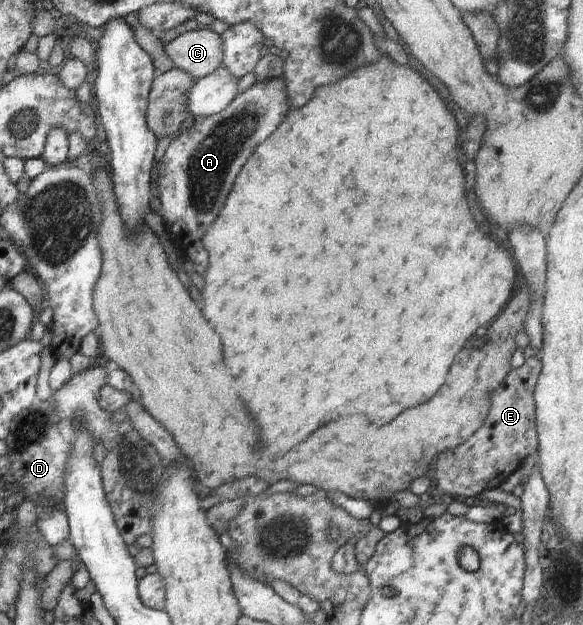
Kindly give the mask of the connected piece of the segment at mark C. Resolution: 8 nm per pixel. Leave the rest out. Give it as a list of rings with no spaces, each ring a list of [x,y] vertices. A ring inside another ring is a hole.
[[[208,27],[197,28],[186,32],[174,40],[164,45],[166,56],[174,63],[174,68],[184,70],[192,78],[202,78],[211,72],[218,70],[222,66],[224,50],[222,50],[222,40],[218,33],[211,31]]]

